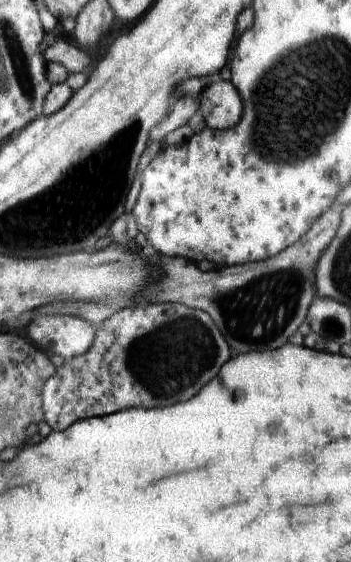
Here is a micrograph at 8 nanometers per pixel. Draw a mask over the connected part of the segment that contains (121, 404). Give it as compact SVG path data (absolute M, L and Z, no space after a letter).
M152 302L137 308L122 308L114 312L96 329L94 347L90 353L69 359L56 369L44 386L44 421L54 431L64 431L83 419L104 417L134 407L168 407L192 399L220 367L230 359L230 347L220 335L208 313L176 302Z

